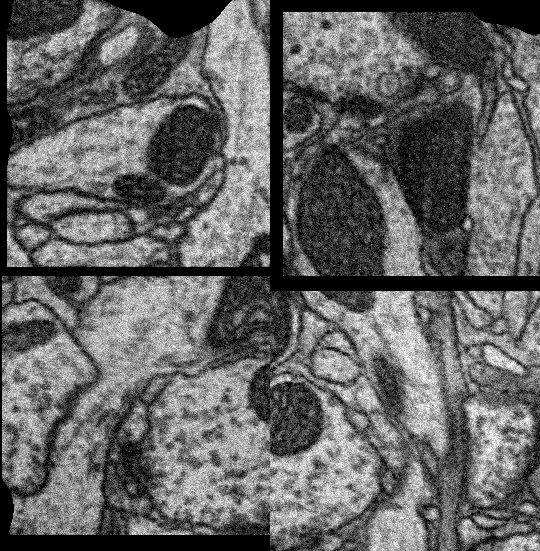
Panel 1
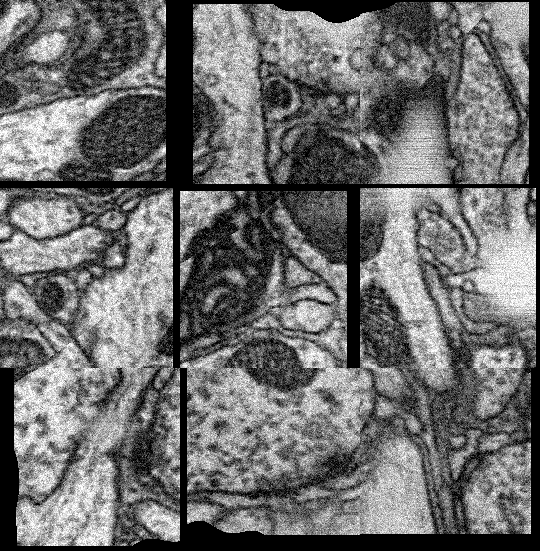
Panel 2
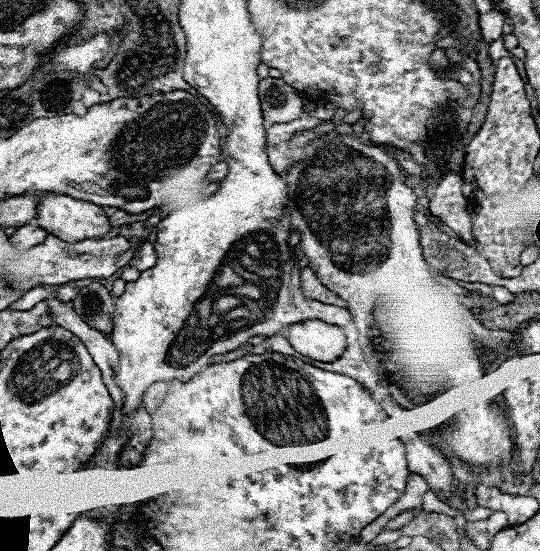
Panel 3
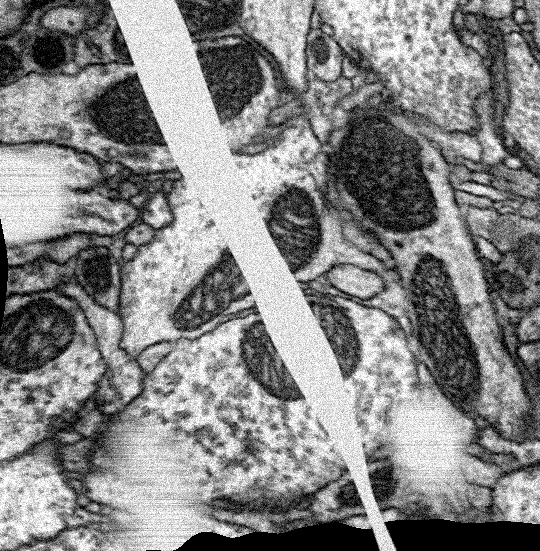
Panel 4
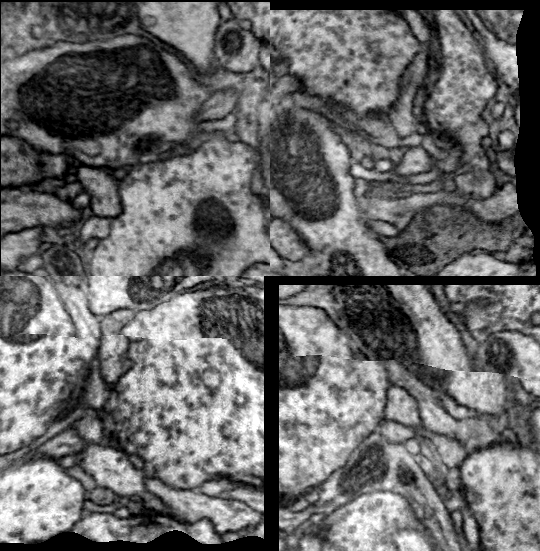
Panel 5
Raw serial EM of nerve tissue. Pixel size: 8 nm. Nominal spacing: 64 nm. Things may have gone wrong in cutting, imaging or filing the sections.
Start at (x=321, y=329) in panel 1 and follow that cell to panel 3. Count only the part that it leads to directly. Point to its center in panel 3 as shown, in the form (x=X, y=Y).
(x=311, y=283)

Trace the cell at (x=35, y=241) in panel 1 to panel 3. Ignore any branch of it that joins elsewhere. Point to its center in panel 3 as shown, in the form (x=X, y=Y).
(x=28, y=236)

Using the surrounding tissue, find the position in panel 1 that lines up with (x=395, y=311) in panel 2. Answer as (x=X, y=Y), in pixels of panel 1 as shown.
(x=403, y=372)

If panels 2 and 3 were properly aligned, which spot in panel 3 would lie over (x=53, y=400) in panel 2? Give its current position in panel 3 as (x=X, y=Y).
(x=48, y=428)

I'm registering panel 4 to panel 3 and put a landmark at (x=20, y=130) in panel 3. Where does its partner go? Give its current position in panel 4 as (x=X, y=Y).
(x=14, y=86)

